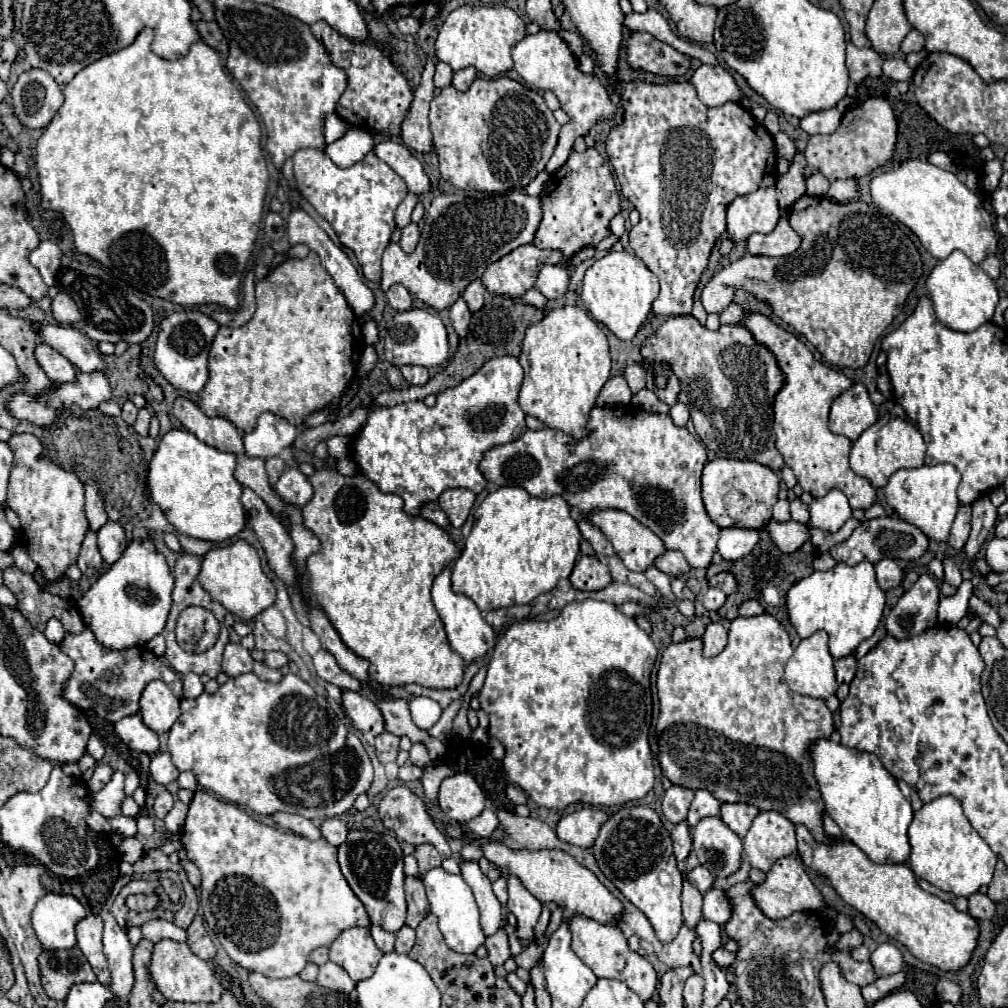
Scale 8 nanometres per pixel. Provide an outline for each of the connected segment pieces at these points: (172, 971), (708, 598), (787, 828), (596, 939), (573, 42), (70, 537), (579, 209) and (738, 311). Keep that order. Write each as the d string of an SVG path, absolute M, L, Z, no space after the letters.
M164 939L154 945L150 959L150 977L156 983L156 989L168 1001L186 1001L186 1003L216 1003L222 995L222 985L216 979L208 961L202 961L192 953L188 943L178 943Z
M710 587L708 591L706 591L706 595L704 595L704 607L708 609L708 611L718 611L722 605L724 605L724 601L726 601L726 595L720 591L720 589L716 589L716 587Z
M776 811L758 813L744 837L742 859L766 873L774 861L792 853L796 853L794 825Z
M572 915L568 919L568 927L572 929L572 949L574 953L584 961L584 965L588 965L596 977L604 977L604 979L616 979L626 983L642 1001L648 1001L658 985L658 977L656 971L652 967L650 961L646 961L642 955L630 951L626 937L622 935L622 931L614 925L600 925L594 919L582 917L582 915Z
M560 31L562 41L568 45L568 49L572 49L572 55L578 59L582 55L582 39L578 33L570 33L570 31Z
M30 433L12 435L8 445L10 445L12 453L14 453L14 461L12 461L12 473L10 473L10 483L8 483L6 505L10 509L14 509L18 513L18 517L20 517L24 549L28 551L32 561L42 569L44 577L48 581L56 581L58 577L64 575L66 567L76 561L76 557L80 553L82 539L84 539L84 535L88 531L88 519L84 515L84 485L80 483L76 473L64 471L62 467L58 467L56 463L46 459L42 455L42 443L34 435L30 435Z
M588 147L584 153L572 151L568 161L550 175L540 197L544 217L536 231L534 245L538 249L560 249L564 261L582 247L596 247L604 237L608 237L608 223L620 211L620 197L616 193L610 163L594 147Z
M732 303L728 309L724 309L724 311L720 313L720 321L722 321L722 323L734 323L734 325L736 325L736 323L740 323L740 321L744 319L744 313L746 313L746 311L744 311L740 305Z

